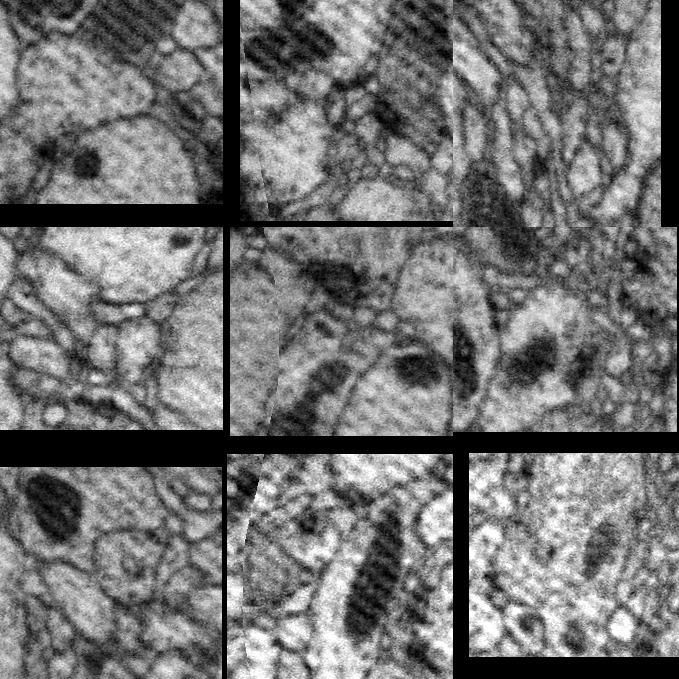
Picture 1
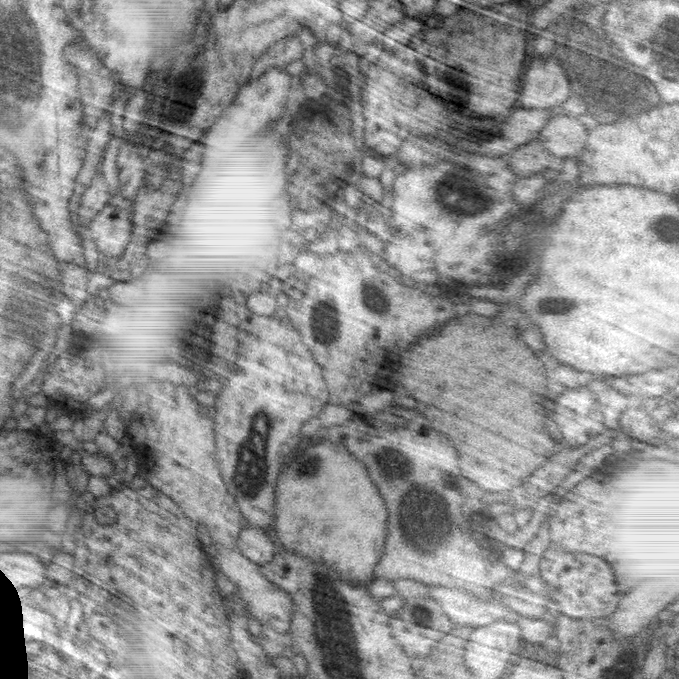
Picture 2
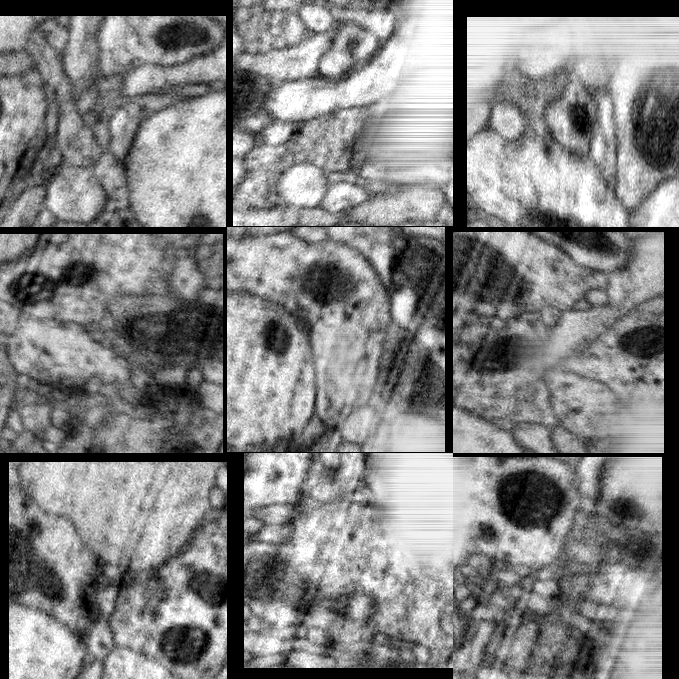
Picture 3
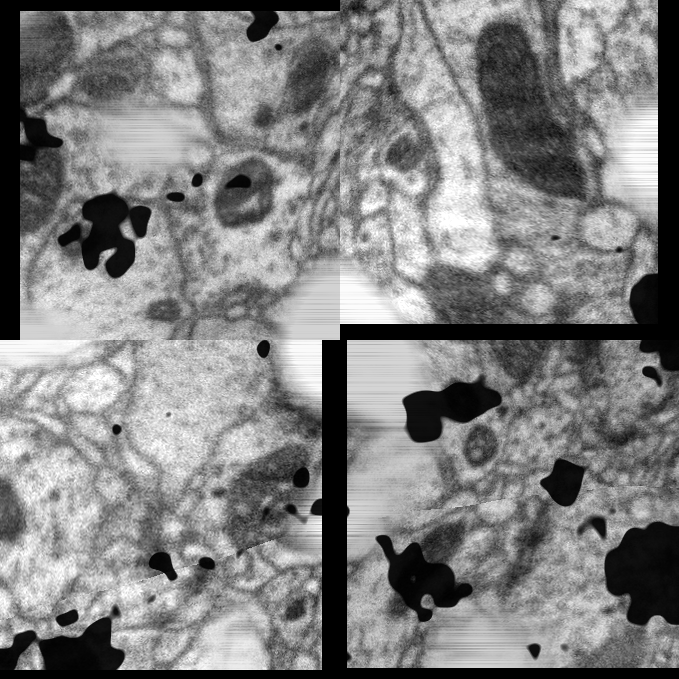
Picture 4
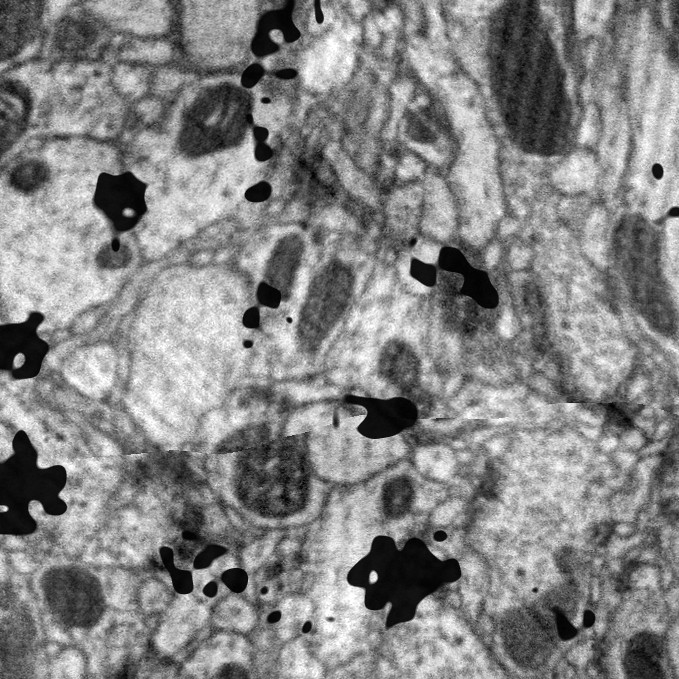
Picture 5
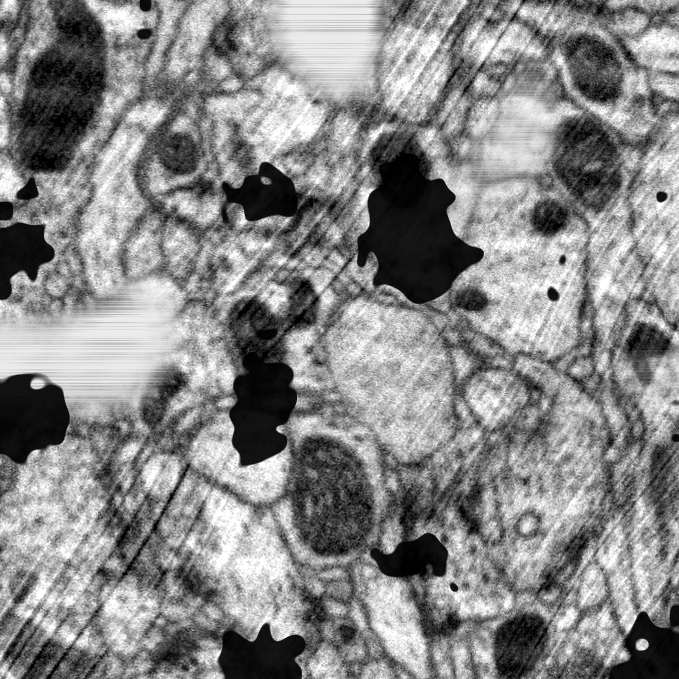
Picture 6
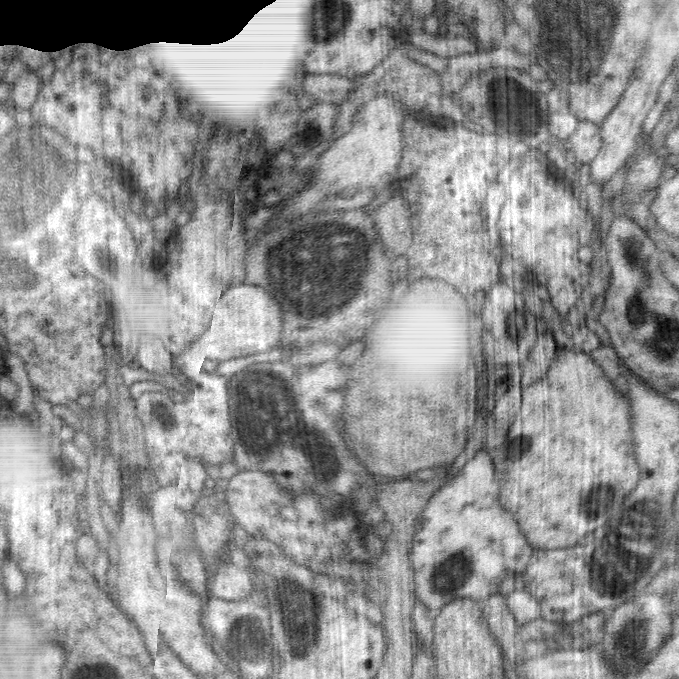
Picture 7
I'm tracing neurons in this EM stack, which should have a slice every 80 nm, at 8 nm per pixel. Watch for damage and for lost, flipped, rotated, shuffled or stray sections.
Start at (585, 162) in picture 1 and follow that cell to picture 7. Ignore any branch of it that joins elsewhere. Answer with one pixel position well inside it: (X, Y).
(44, 672)

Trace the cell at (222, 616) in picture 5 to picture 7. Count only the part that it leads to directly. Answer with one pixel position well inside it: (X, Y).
(330, 88)

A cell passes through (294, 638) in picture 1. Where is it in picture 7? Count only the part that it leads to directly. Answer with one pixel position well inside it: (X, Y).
(278, 110)

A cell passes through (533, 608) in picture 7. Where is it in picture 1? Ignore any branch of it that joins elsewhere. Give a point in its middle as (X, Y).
(179, 71)

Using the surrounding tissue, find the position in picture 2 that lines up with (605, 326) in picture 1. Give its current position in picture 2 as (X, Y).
(117, 414)

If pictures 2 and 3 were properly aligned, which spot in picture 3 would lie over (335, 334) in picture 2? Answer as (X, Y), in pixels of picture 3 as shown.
(177, 632)

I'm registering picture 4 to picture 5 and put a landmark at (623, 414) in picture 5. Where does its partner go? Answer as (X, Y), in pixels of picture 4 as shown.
(617, 444)

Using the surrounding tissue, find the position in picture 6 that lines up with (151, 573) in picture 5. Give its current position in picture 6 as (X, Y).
(454, 628)

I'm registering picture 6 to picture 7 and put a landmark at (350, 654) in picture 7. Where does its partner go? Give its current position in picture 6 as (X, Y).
(284, 111)

